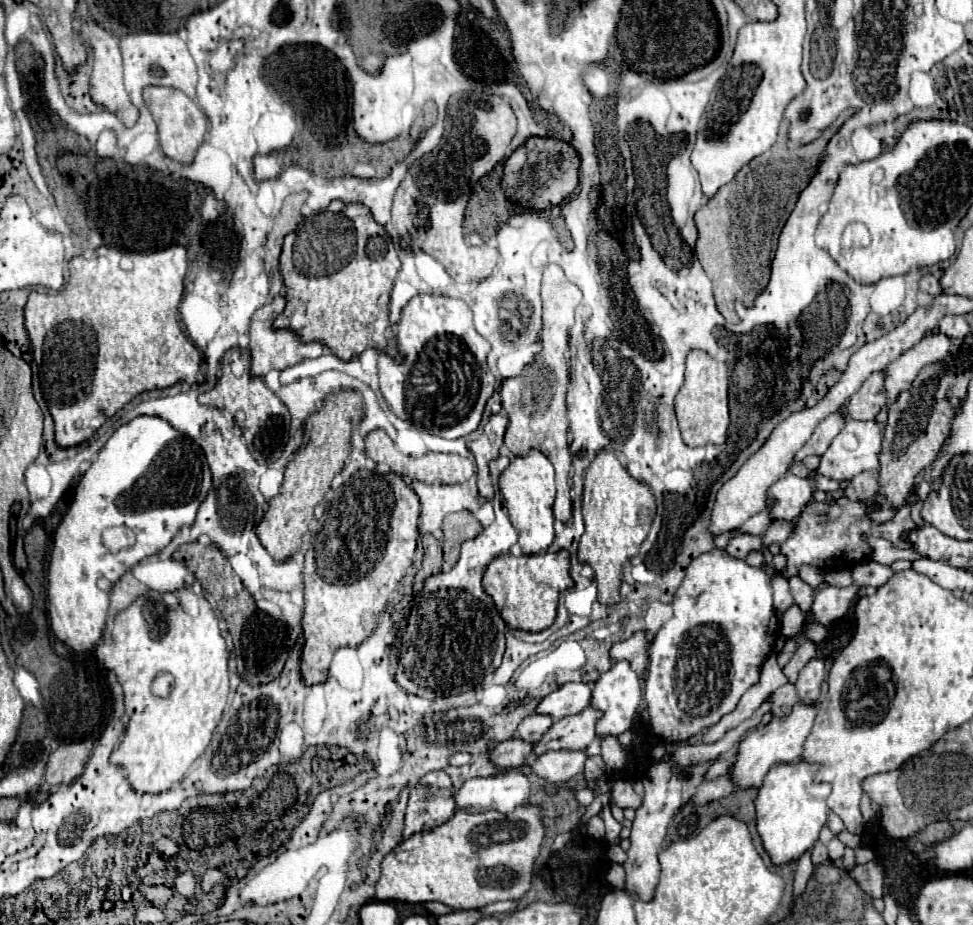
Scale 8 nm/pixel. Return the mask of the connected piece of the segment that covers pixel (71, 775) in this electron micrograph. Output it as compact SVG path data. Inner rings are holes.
M91 740L75 742L75 744L61 744L49 756L47 774L59 774L61 784L71 784L77 776L81 776L91 750L93 750Z

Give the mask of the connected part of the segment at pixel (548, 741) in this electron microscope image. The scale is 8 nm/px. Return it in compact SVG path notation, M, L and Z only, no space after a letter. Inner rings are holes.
M587 706L575 716L565 716L557 720L549 732L535 744L535 754L541 756L547 750L585 750L595 740L595 724L601 718L597 708Z

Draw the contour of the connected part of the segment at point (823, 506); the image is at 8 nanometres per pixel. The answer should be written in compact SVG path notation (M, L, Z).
M911 492L907 502L901 508L897 508L895 516L883 524L875 524L865 516L871 508L877 506L875 500L849 500L849 498L841 496L839 500L833 500L833 502L809 502L803 508L801 516L797 518L795 534L789 536L781 544L781 554L787 556L787 568L785 568L783 576L785 578L795 576L803 564L811 564L821 570L839 568L843 564L845 564L845 568L853 568L859 562L871 558L873 550L867 542L867 538L871 538L871 536L885 538L897 548L911 548L913 544L905 538L905 534L911 532L913 528L917 528L917 524L909 518L909 510L917 500L919 500L917 494Z

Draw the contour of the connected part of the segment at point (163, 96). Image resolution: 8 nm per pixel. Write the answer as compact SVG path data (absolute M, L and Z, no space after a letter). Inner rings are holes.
M147 86L143 90L143 98L145 98L149 112L153 114L157 128L159 128L159 142L161 142L165 156L171 160L177 160L181 164L193 162L195 152L201 146L203 136L207 132L207 116L201 112L201 108L177 88Z

